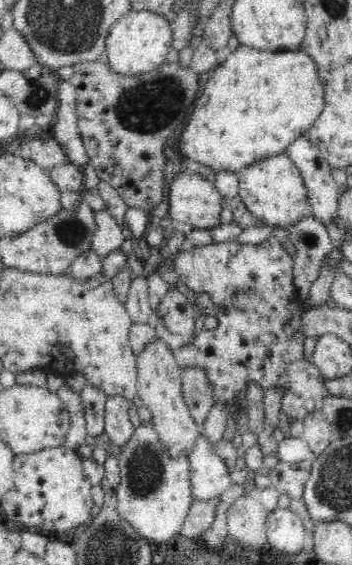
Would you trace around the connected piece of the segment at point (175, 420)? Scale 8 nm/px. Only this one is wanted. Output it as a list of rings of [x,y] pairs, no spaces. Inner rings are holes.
[[[159,338],[147,342],[136,355],[136,368],[137,395],[151,412],[153,427],[159,434],[159,440],[165,444],[165,452],[171,458],[188,457],[195,440],[200,436],[200,426],[194,422],[184,400],[181,377],[183,369],[175,362],[172,349]]]

